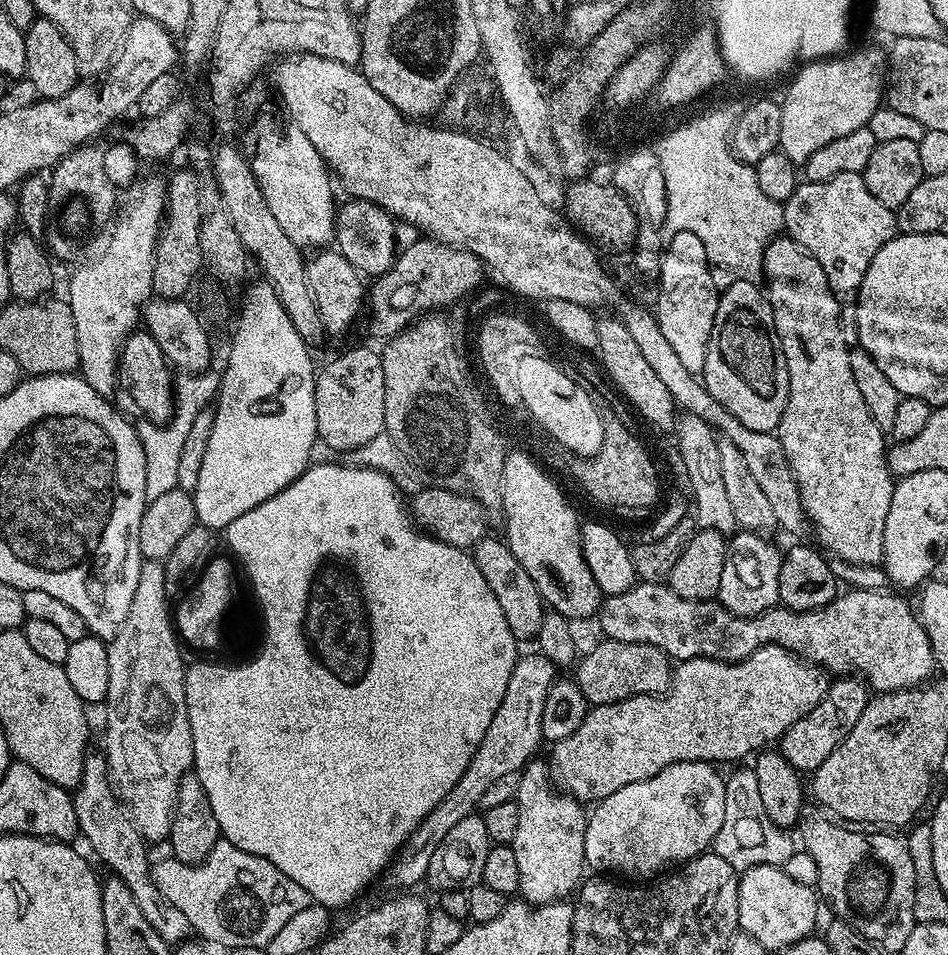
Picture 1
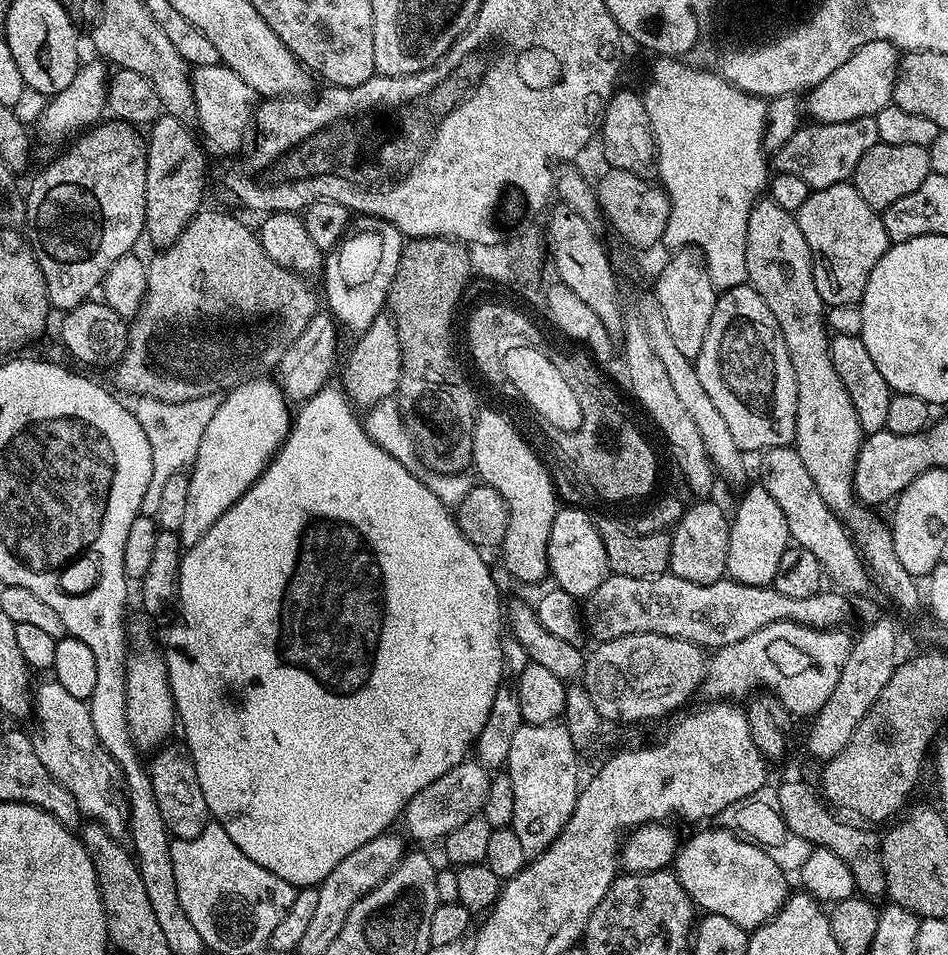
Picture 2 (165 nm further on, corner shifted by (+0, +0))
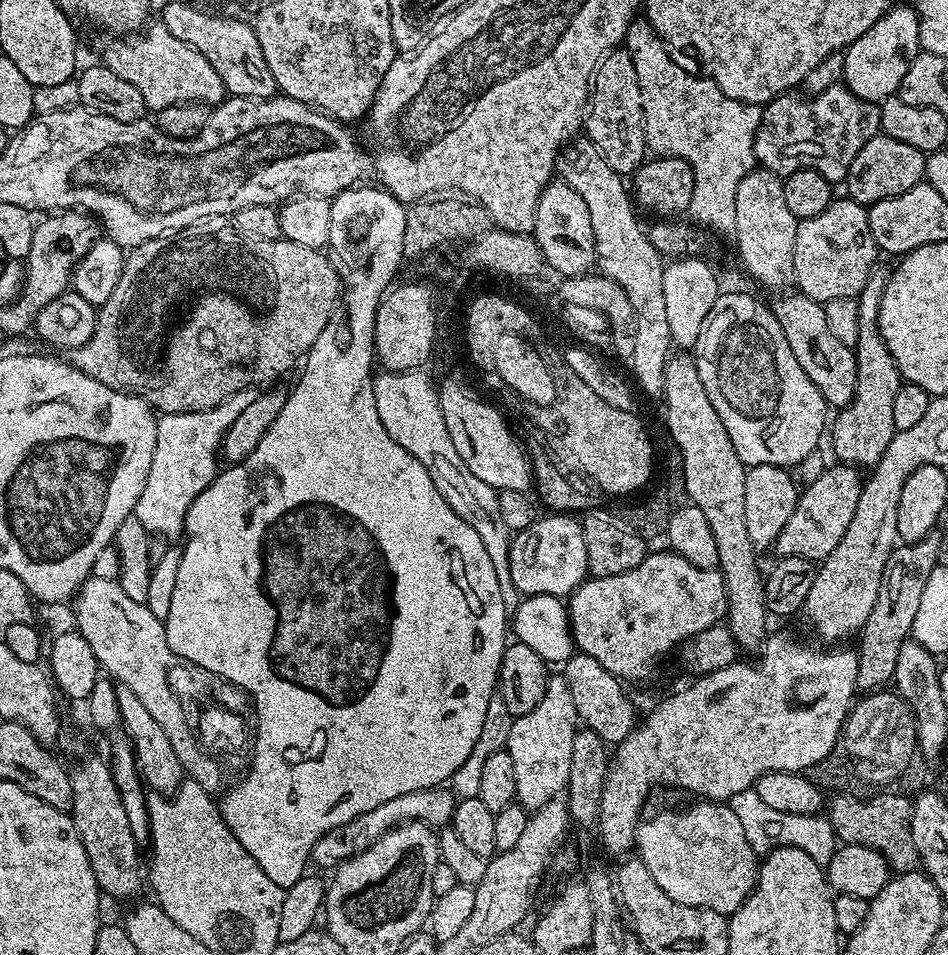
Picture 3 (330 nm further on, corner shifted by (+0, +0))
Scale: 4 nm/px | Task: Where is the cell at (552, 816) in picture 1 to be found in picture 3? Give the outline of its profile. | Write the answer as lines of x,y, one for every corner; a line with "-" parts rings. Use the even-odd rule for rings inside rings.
549,675
546,694
542,702
538,702
538,706
534,706
530,714
522,714
513,719
506,749
510,754
510,759
514,762
514,786
517,801
528,809
529,813
540,811
567,789
570,778
570,749
574,746
577,731
578,717
574,706
574,694
570,694
570,686
564,681
563,675

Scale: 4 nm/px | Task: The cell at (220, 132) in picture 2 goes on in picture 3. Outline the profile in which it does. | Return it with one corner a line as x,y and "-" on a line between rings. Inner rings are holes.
163,22
149,23
139,32
123,33
111,40
104,50
102,62
118,78
126,78
126,82
138,86
145,109
158,113
175,104
215,106
225,100
224,83
222,78
218,78
218,70
214,70
214,66
210,66
194,46
186,46
186,42
174,38

